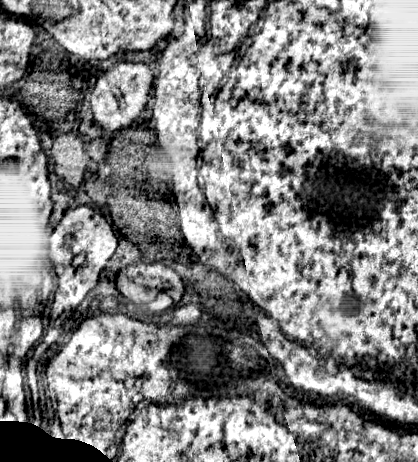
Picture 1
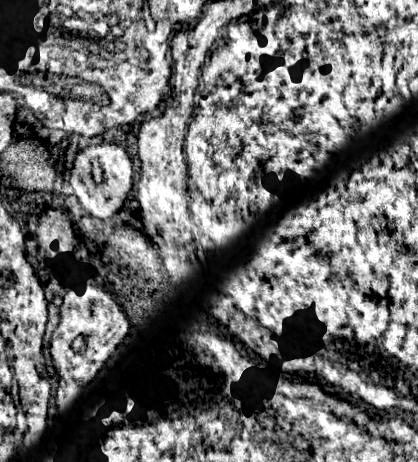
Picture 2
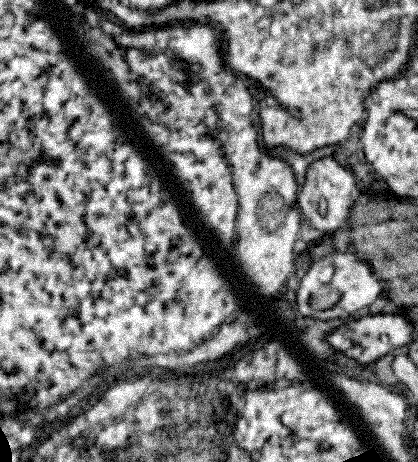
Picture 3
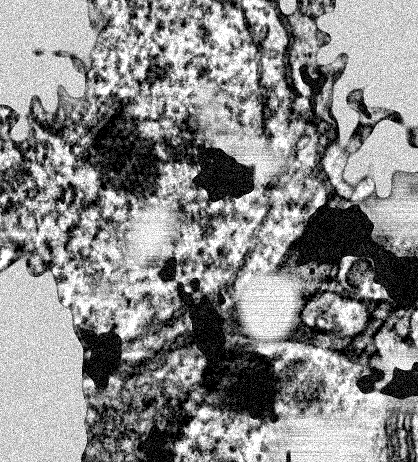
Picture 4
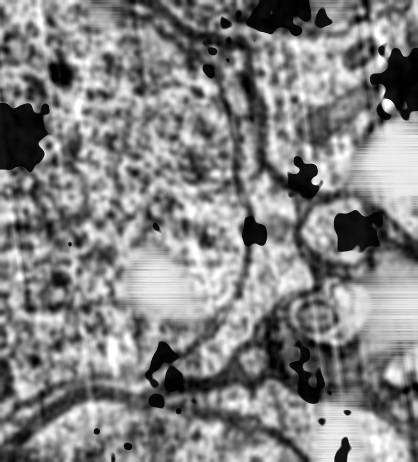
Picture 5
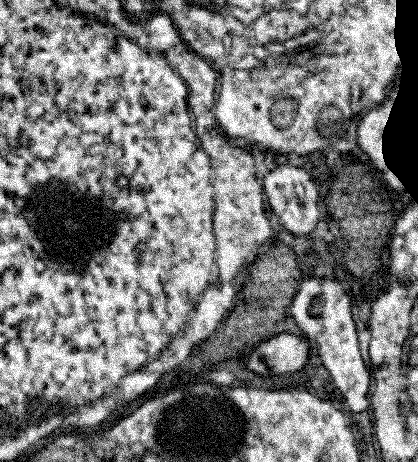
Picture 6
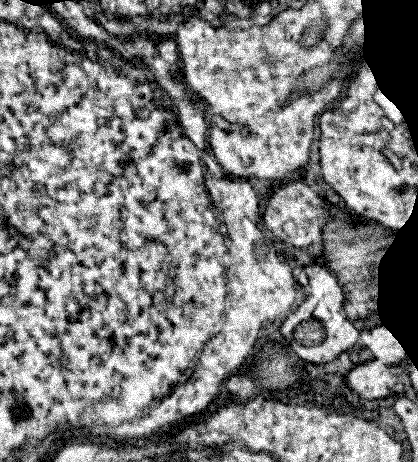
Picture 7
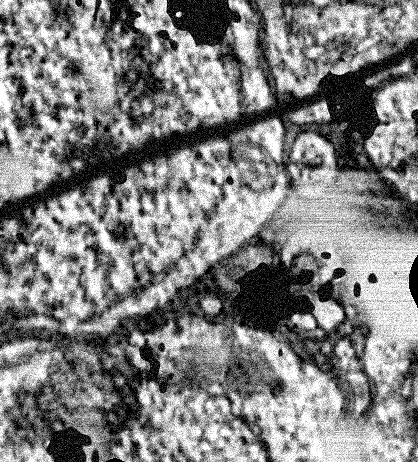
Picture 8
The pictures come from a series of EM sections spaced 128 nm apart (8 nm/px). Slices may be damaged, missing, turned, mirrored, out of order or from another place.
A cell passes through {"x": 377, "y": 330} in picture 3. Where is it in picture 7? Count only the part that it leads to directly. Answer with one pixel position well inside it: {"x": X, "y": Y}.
{"x": 386, "y": 345}

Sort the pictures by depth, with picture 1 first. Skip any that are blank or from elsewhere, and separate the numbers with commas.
1, 2, 6, 4, 8, 3, 7, 5

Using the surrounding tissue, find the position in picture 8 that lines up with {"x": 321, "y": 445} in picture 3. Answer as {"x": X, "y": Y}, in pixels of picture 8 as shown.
{"x": 210, "y": 448}

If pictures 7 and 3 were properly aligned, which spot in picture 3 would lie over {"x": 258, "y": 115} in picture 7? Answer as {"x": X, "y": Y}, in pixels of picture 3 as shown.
{"x": 303, "y": 98}

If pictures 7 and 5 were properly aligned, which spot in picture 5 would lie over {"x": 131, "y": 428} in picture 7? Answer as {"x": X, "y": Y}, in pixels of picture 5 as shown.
{"x": 137, "y": 387}

